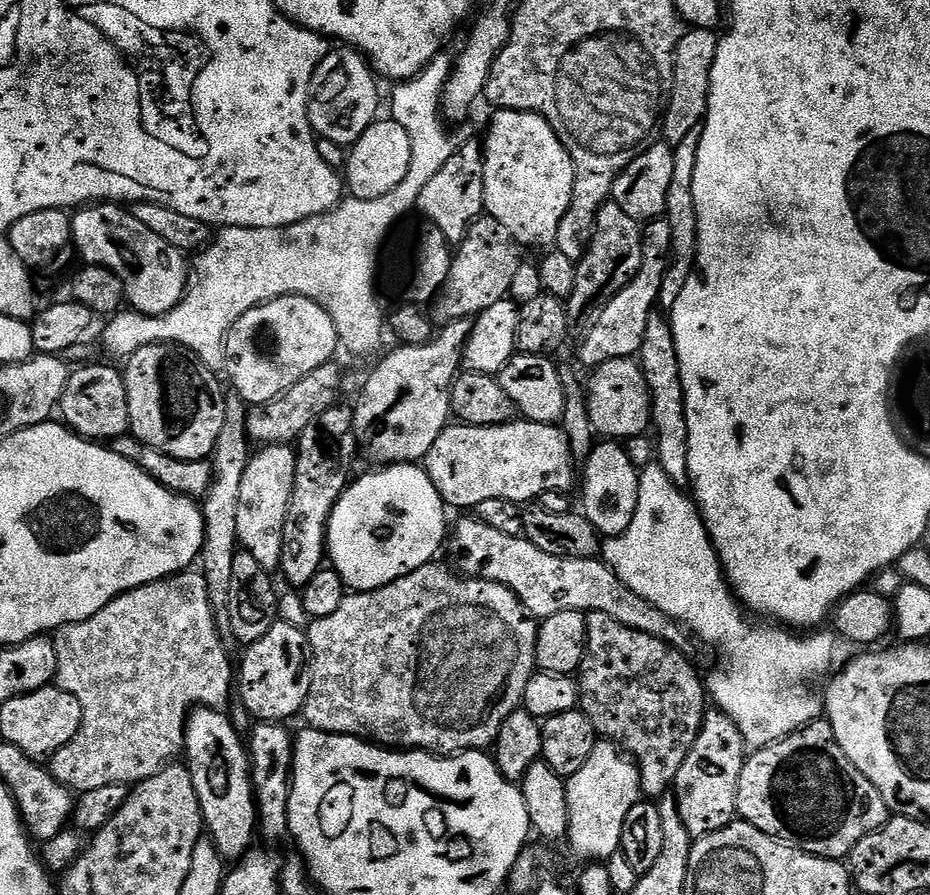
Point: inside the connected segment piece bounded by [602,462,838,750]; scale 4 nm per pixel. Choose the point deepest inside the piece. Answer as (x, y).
(666, 556)

